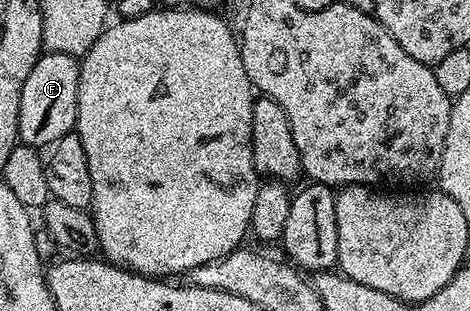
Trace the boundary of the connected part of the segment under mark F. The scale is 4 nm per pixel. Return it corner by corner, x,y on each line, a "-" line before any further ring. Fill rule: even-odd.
46,51
32,65
24,89
20,89
18,138
27,147
46,149
57,139
71,134
78,125
79,60
68,53

